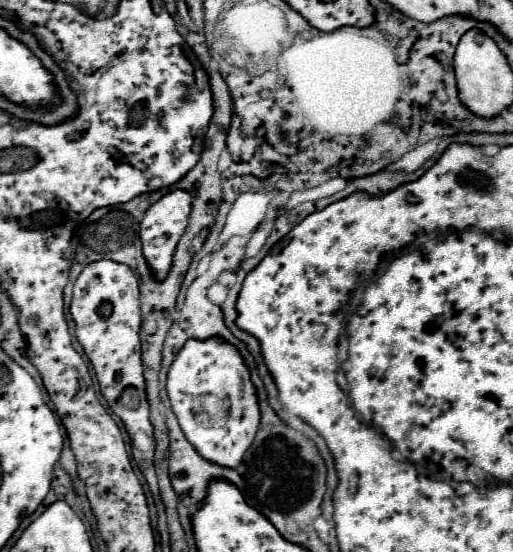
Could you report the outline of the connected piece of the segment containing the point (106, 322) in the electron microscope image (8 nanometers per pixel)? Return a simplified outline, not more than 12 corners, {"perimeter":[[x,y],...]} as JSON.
{"perimeter":[[89,263],[73,285],[77,339],[131,437],[157,507],[137,279]]}

